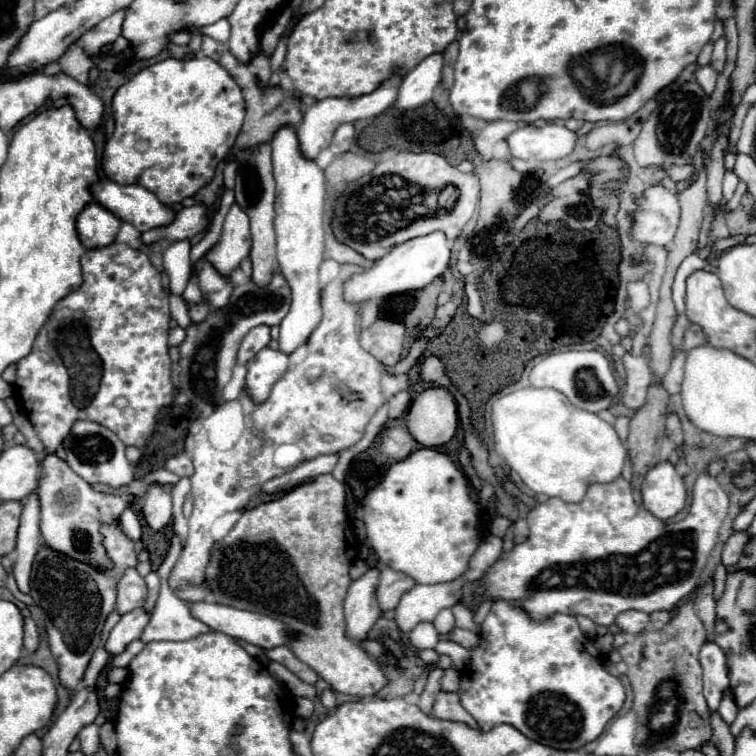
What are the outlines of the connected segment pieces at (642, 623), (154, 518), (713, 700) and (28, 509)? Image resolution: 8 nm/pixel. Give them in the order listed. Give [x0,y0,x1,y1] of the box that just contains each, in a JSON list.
[[615,611,649,633],[143,483,173,531],[700,641,729,711],[13,495,41,593]]

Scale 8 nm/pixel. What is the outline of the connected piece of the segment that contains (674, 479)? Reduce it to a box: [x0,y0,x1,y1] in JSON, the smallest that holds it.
[641,461,687,521]

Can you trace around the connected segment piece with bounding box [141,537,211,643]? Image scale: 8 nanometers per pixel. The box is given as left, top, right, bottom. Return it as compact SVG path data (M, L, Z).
M173 537L173 539L171 539L171 549L169 549L169 553L167 553L165 561L161 563L161 567L157 569L157 573L159 573L159 577L161 577L161 591L159 591L157 605L155 605L155 609L153 609L153 613L151 613L151 621L149 621L149 625L145 627L145 631L143 631L143 635L141 635L141 641L143 641L143 643L151 643L151 641L187 641L187 639L193 639L193 637L197 637L197 635L201 635L201 633L209 633L209 631L211 631L203 621L199 621L197 617L191 615L191 611L189 611L189 607L185 605L185 601L179 599L179 597L173 593L173 589L169 587L169 573L173 571L173 567L175 567L175 563L177 563L179 555L181 555L181 543L179 543L177 537Z

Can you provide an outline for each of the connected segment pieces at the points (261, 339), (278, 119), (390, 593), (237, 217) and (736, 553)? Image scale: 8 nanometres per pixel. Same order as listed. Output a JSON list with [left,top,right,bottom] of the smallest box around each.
[[237,325,271,363],[219,51,303,159],[377,567,415,611],[207,205,251,275],[721,529,749,567]]

